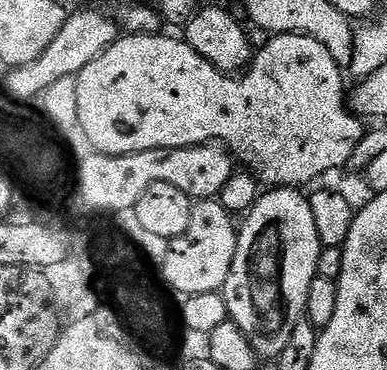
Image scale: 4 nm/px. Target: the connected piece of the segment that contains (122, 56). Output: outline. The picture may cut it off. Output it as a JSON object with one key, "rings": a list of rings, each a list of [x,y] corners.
{"rings":[[[166,33],[157,36],[141,36],[129,34],[121,36],[106,52],[93,64],[89,64],[75,78],[77,84],[77,112],[79,113],[79,129],[82,137],[87,137],[90,149],[96,154],[109,156],[125,156],[126,154],[140,154],[146,150],[157,148],[185,148],[186,146],[206,146],[208,144],[222,144],[233,155],[234,161],[240,167],[246,168],[259,179],[267,188],[307,188],[314,178],[327,174],[330,170],[343,170],[347,161],[353,156],[353,148],[357,148],[361,137],[360,119],[349,109],[349,94],[343,91],[344,71],[329,56],[329,48],[317,40],[304,34],[277,34],[268,37],[267,46],[258,47],[252,57],[251,65],[242,76],[232,76],[230,73],[218,70],[209,60],[205,60],[185,40],[179,42],[175,38],[167,38]]]}

